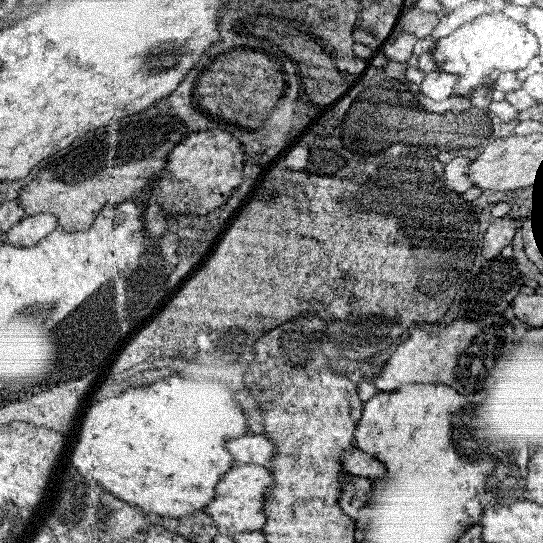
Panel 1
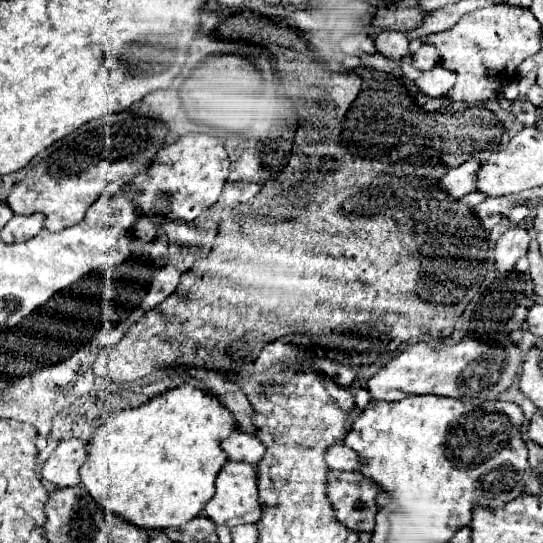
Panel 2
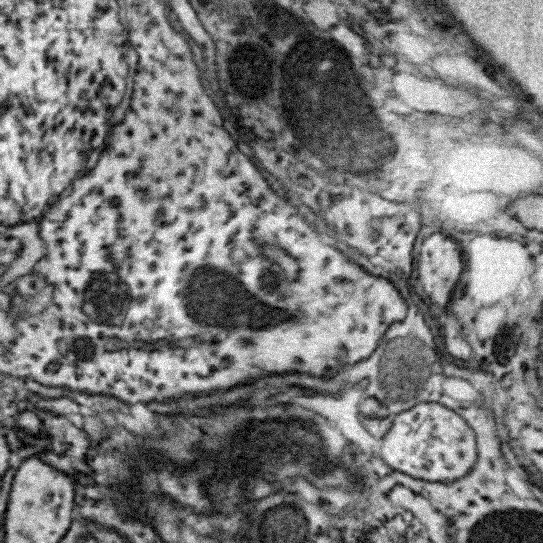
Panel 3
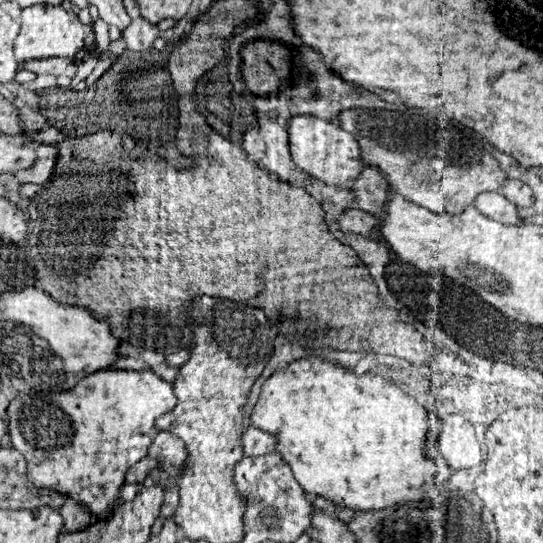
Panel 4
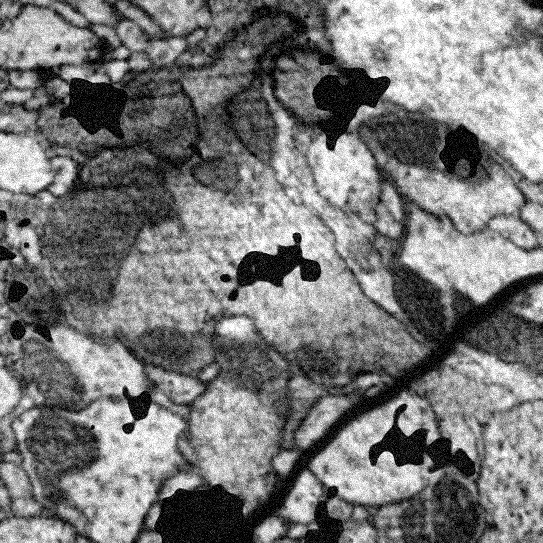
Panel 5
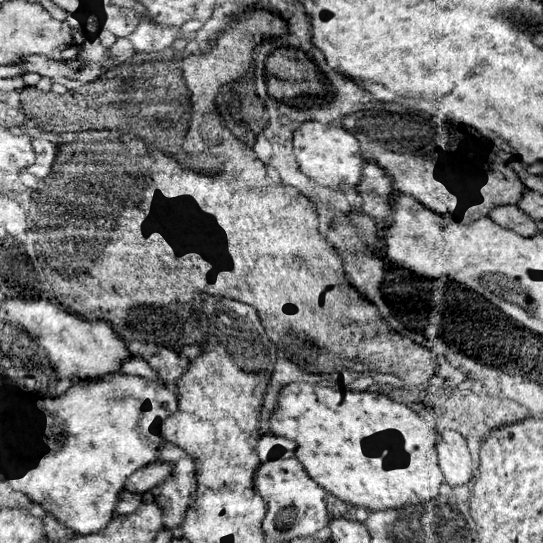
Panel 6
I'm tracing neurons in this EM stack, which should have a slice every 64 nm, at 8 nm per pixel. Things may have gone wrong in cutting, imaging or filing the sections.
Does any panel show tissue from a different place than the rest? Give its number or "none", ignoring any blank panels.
3

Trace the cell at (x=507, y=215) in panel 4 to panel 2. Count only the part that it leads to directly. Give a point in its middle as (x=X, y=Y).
(x=21, y=229)

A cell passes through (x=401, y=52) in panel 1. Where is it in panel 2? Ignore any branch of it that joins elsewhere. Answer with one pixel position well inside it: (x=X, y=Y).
(x=394, y=45)

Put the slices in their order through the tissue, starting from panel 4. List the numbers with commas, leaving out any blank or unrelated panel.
4, 6, 5, 1, 2

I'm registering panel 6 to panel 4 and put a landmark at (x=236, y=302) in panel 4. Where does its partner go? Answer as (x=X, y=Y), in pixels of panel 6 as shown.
(x=231, y=298)

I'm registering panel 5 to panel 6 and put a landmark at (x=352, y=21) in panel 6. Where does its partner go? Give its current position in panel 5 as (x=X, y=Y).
(x=358, y=12)

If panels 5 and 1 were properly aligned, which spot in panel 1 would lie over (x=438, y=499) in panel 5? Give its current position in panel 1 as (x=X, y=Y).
(x=80, y=482)

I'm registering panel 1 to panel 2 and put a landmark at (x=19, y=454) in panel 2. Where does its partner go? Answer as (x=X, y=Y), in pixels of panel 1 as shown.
(x=44, y=458)

